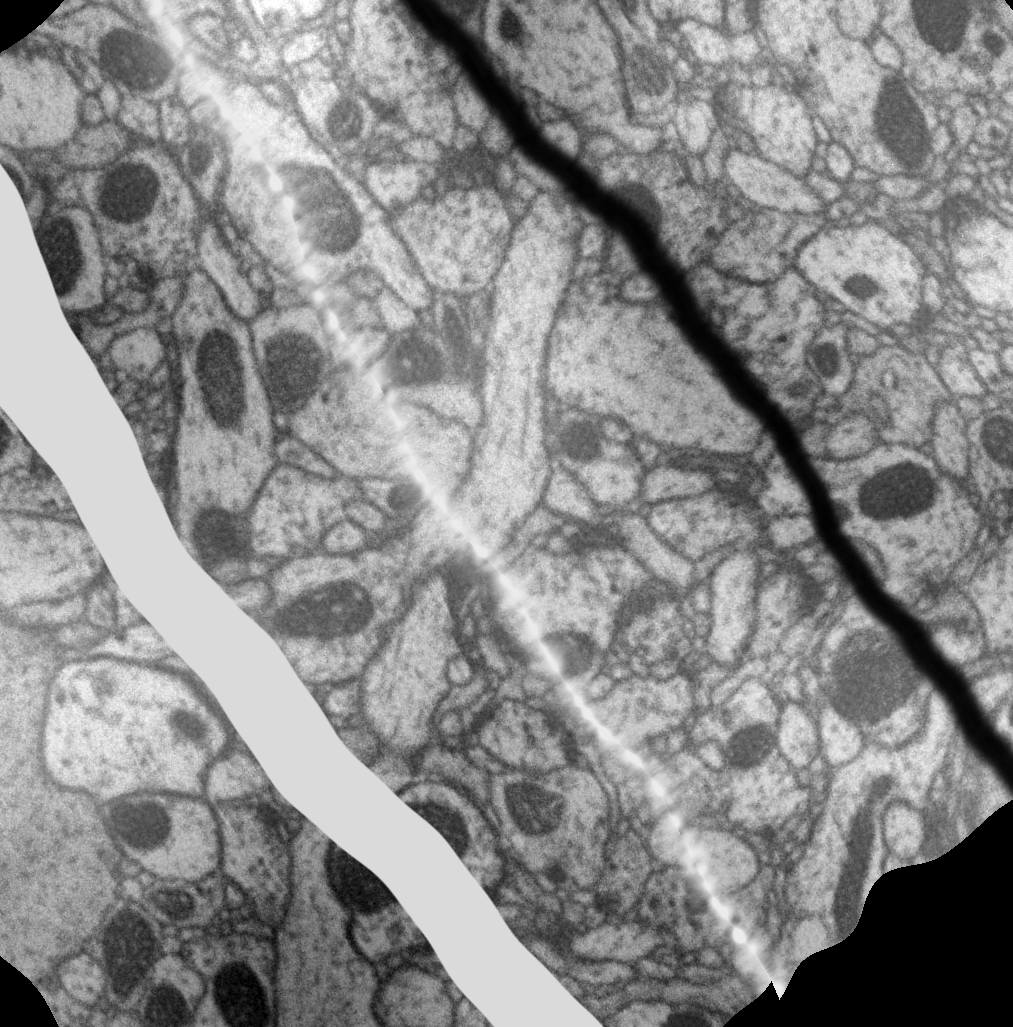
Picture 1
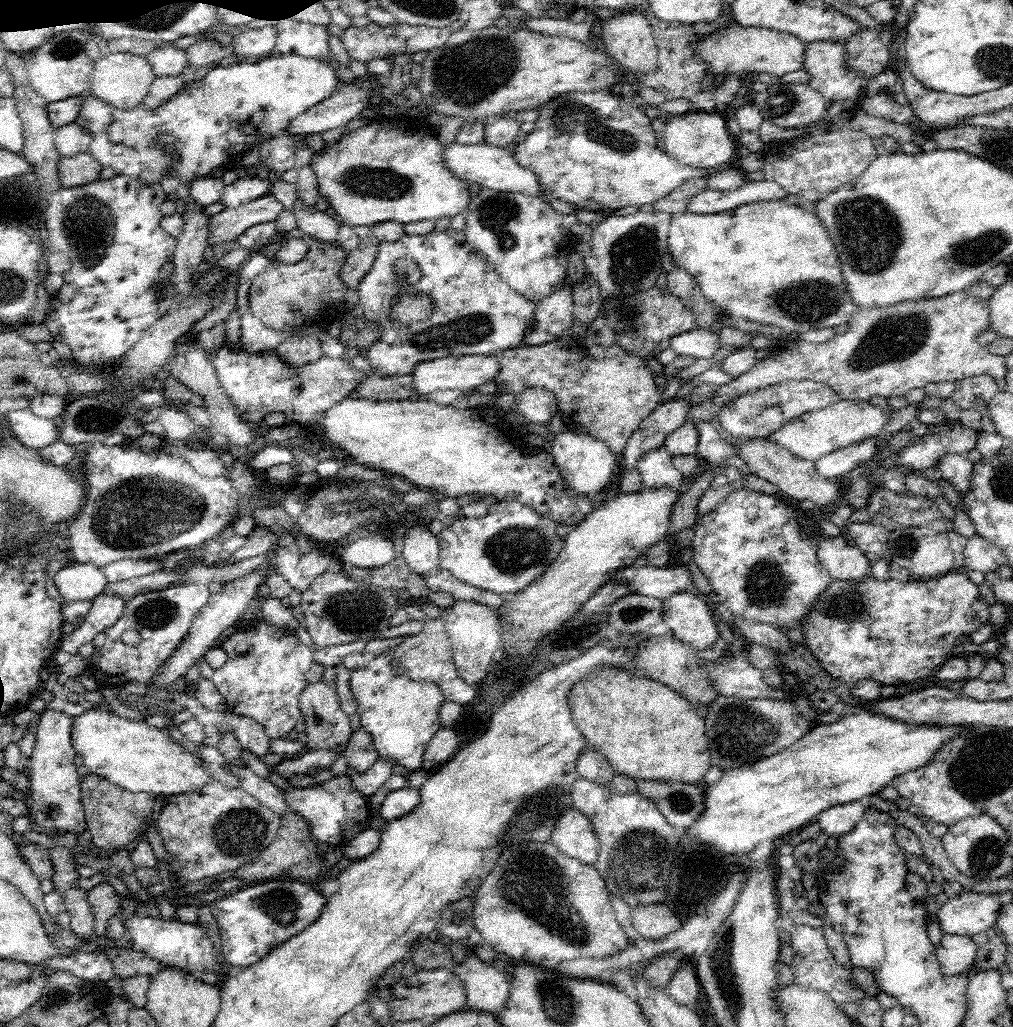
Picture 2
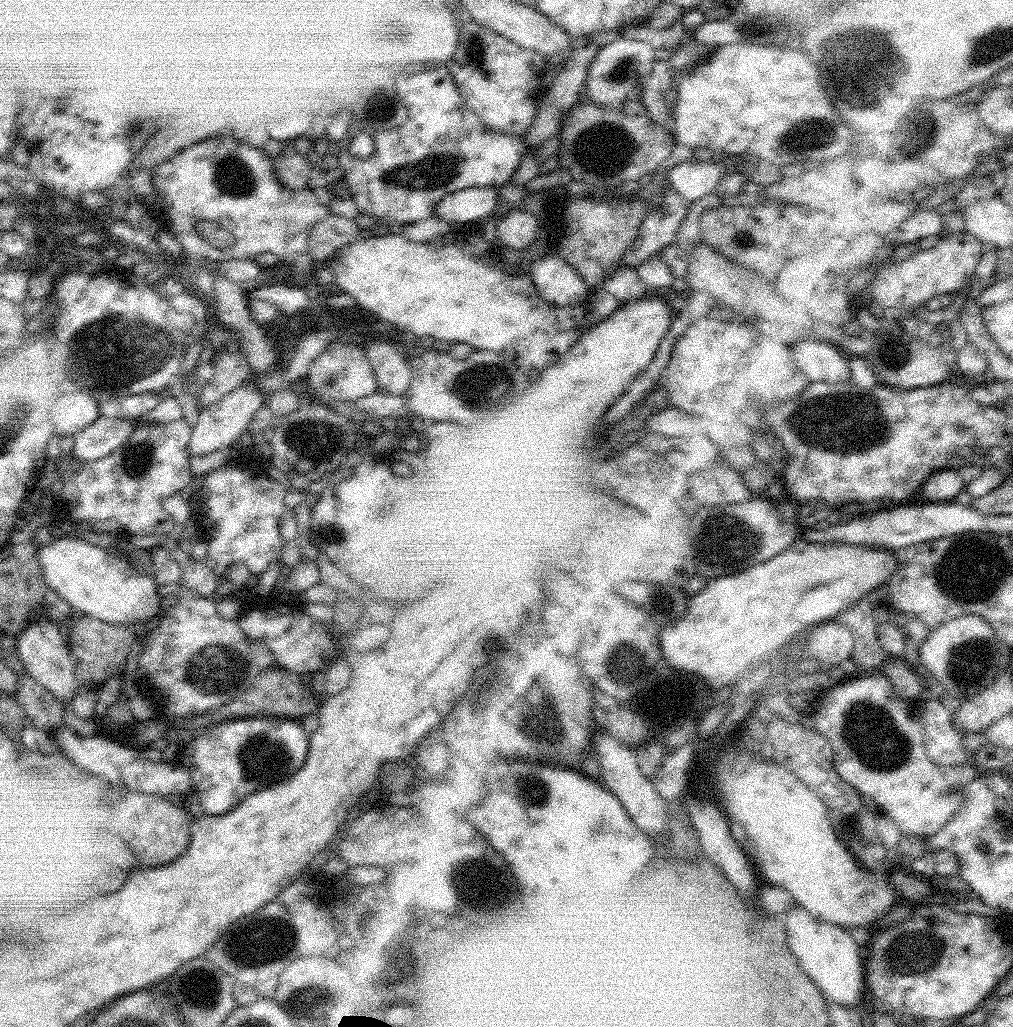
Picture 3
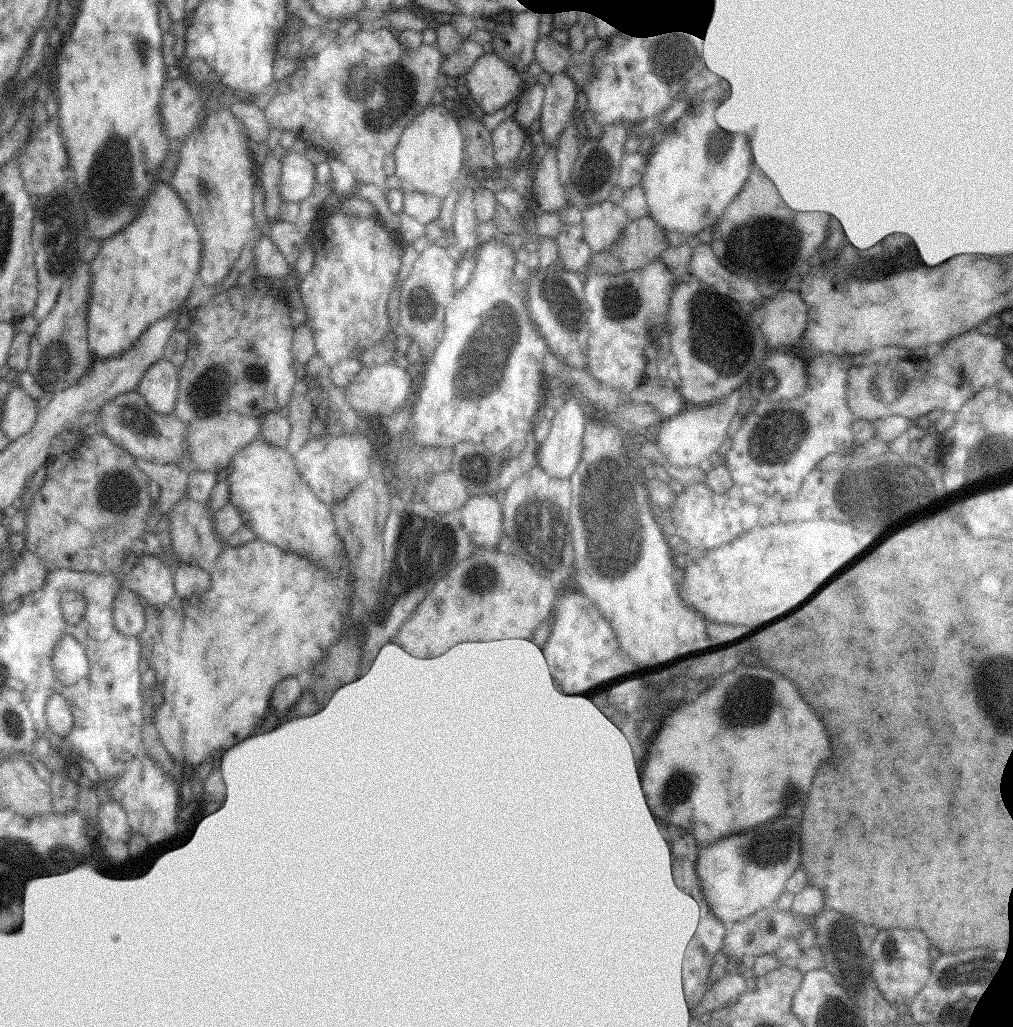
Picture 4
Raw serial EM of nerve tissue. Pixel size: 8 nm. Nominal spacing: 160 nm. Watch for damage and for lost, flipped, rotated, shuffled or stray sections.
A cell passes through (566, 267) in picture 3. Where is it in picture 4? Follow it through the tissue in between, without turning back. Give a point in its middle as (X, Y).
(188, 579)

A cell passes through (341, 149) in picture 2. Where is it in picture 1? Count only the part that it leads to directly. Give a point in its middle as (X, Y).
(870, 269)

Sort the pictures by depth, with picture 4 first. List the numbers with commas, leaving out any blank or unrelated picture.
4, 1, 3, 2

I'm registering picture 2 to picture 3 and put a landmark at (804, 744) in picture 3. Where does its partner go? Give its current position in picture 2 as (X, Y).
(811, 931)

